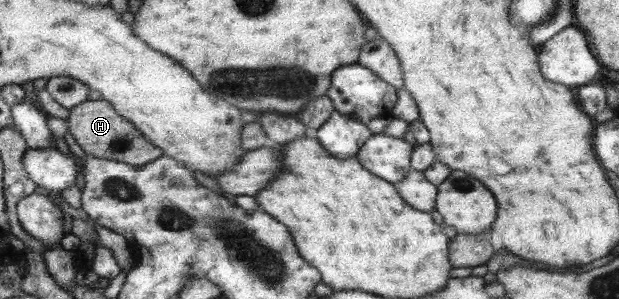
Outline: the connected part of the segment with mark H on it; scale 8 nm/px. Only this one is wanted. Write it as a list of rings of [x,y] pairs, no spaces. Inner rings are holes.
[[[87,100],[70,109],[68,131],[87,154],[107,158],[113,161],[127,162],[129,165],[140,166],[163,156],[164,150],[141,135],[127,118],[119,114],[110,102],[105,100]]]

